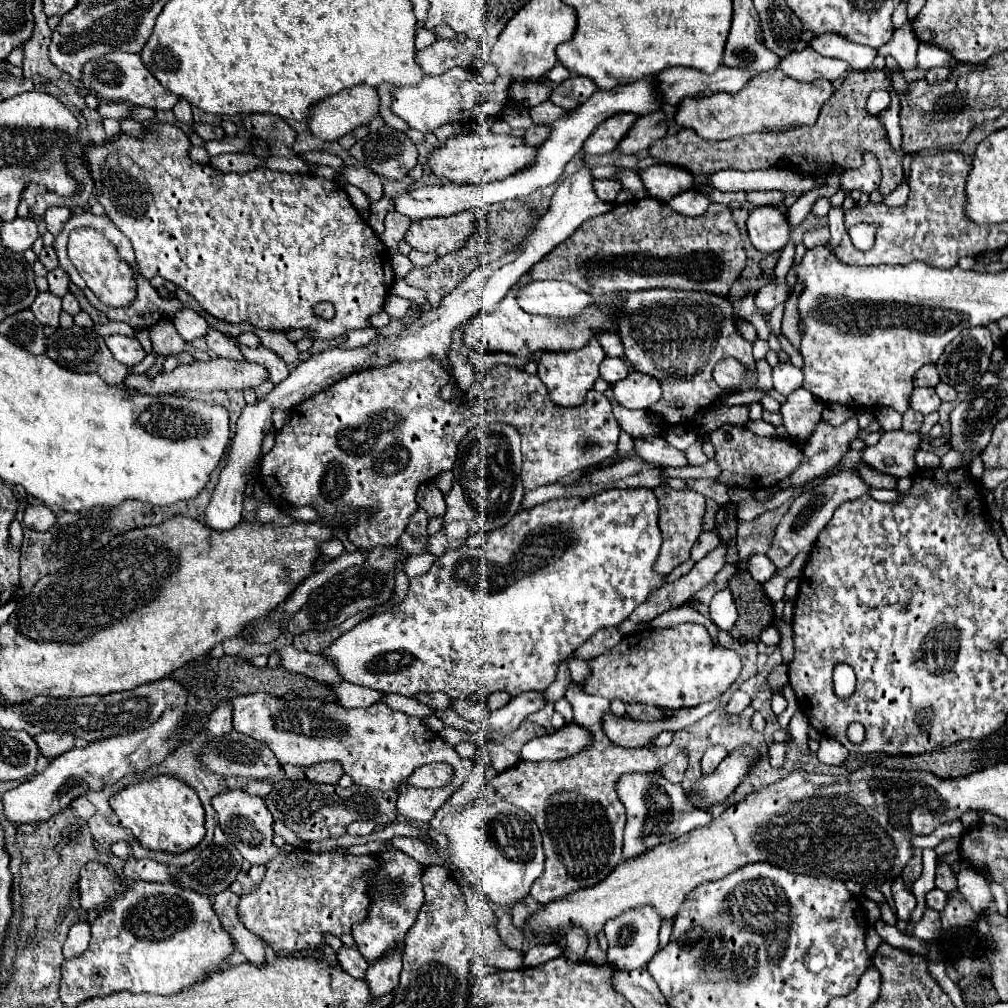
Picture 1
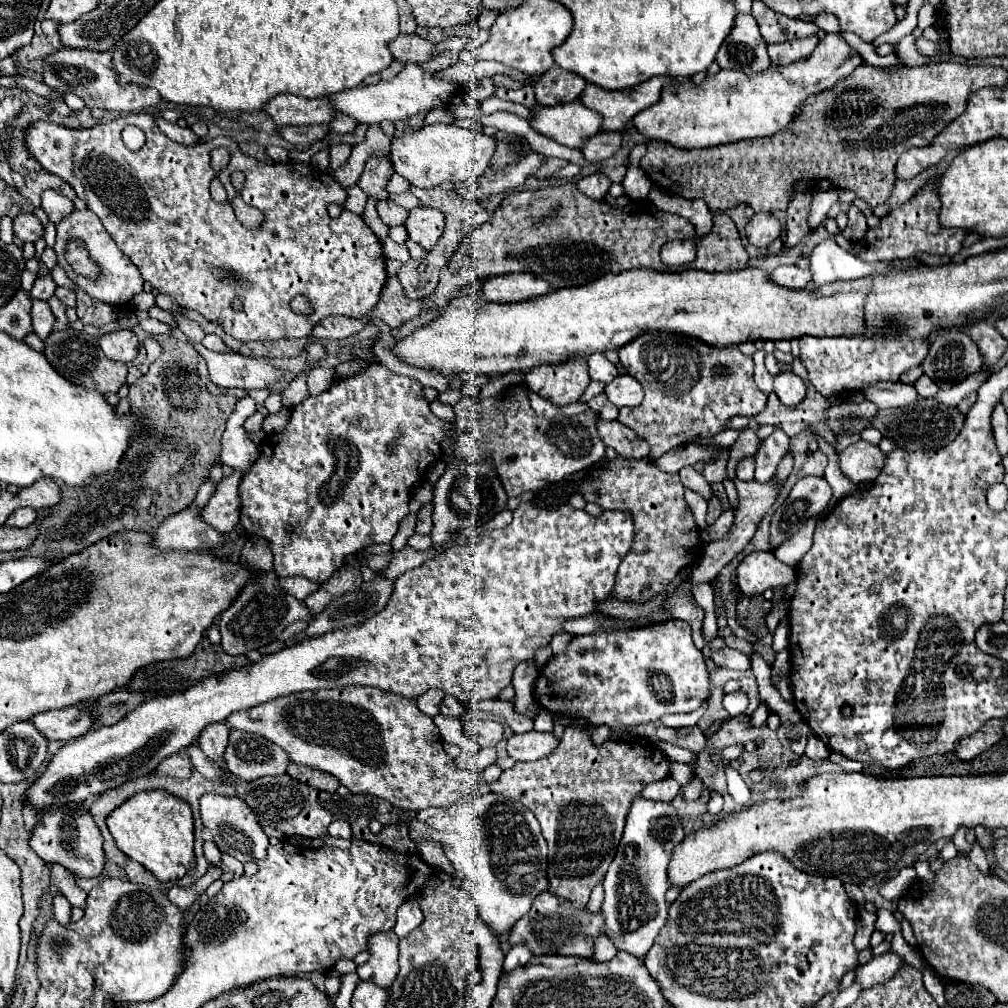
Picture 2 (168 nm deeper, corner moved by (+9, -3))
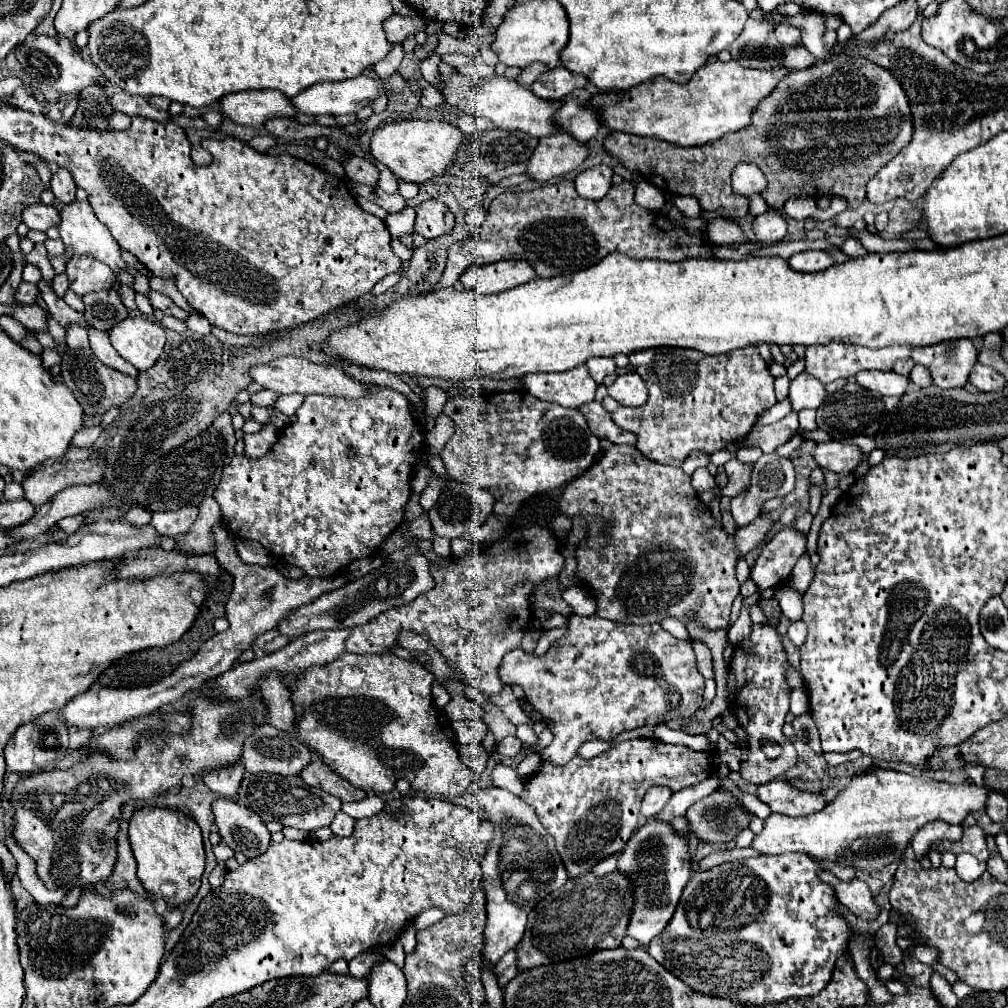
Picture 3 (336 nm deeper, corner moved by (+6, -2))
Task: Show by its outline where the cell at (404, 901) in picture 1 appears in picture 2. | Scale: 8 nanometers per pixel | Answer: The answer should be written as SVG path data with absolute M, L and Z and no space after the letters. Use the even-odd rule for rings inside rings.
M393 930L377 932L377 936L369 936L369 948L367 948L369 960L357 968L359 978L389 988L393 984L393 978L399 972L397 944L399 938Z

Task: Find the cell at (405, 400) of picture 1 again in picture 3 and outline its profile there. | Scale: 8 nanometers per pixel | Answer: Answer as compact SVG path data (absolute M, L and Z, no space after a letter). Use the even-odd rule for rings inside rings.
M384 387L384 389L372 391L368 397L362 397L362 399L356 399L356 401L354 399L348 401L348 399L340 399L340 397L326 397L326 395L308 395L308 397L304 397L302 407L296 411L294 423L290 423L288 427L284 427L280 431L278 441L274 443L274 447L264 457L250 459L244 453L234 455L230 465L224 467L222 481L214 491L214 499L220 505L222 521L226 523L226 527L230 529L230 533L234 537L252 539L252 541L262 543L264 547L268 547L268 551L272 551L272 555L280 557L282 561L286 561L294 567L300 567L310 577L330 577L338 569L350 565L352 561L372 556L373 554L370 553L378 551L382 541L402 525L404 507L410 499L410 477L412 477L416 461L420 459L422 453L424 453L424 431L412 419L410 403L406 401L406 397L402 393ZM350 449L356 451L356 455L348 455Z

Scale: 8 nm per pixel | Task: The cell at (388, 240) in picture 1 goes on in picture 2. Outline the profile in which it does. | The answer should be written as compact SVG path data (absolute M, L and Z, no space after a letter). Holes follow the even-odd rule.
M391 200L377 202L377 212L379 212L379 218L383 220L383 224L387 224L389 228L405 224L405 218L407 218L407 210L393 204Z

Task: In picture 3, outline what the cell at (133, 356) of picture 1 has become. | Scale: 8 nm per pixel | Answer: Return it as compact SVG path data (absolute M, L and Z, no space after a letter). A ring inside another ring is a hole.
M128 317L110 329L110 343L136 369L150 369L162 355L166 333L144 317Z

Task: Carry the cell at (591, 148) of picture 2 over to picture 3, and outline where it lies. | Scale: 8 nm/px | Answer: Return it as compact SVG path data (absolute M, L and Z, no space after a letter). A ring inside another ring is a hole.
M556 133L542 137L532 159L528 161L526 175L534 181L546 183L556 175L564 175L574 171L588 157L588 149L584 143L574 141L568 133Z

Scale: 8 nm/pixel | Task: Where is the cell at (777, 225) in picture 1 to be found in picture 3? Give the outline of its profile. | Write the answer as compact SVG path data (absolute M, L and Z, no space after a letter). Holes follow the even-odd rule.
M768 209L764 215L754 217L752 227L754 227L758 243L762 243L762 245L780 243L786 235L786 219L784 219L784 215L780 215L774 209Z

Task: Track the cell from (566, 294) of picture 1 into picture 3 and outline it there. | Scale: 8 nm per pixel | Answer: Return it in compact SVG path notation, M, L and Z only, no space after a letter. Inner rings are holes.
M500 259L496 263L468 267L460 277L460 285L470 291L492 295L528 283L534 277L536 271L532 271L528 263L516 259Z

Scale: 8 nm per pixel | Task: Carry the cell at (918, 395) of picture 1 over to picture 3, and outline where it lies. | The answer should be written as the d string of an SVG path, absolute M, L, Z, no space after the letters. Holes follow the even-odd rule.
M860 371L856 381L880 395L904 395L908 387L908 379L894 371Z

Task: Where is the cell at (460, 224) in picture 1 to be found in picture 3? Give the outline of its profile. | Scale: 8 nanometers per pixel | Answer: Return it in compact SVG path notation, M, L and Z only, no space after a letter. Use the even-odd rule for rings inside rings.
M424 201L416 207L416 223L414 231L424 235L426 239L436 239L440 235L450 233L454 227L454 215L440 201Z

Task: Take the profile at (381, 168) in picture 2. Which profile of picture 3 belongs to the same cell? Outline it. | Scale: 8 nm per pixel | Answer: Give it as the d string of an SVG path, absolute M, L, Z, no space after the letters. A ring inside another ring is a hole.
M350 155L342 163L342 167L346 171L346 177L354 183L362 183L362 185L376 185L378 183L378 169L362 157Z

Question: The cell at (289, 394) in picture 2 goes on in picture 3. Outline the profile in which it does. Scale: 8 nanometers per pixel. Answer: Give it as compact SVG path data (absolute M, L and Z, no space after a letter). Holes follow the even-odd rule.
M264 389L264 391L254 393L254 395L250 397L250 403L252 403L252 405L272 405L276 397L278 397L278 393L272 393L272 391Z

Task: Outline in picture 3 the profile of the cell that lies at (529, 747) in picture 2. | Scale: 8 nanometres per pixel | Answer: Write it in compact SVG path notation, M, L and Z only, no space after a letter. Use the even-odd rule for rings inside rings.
M512 735L504 737L496 747L496 751L504 757L514 757L514 755L520 753L520 749L522 749L522 741L518 737L512 737Z

